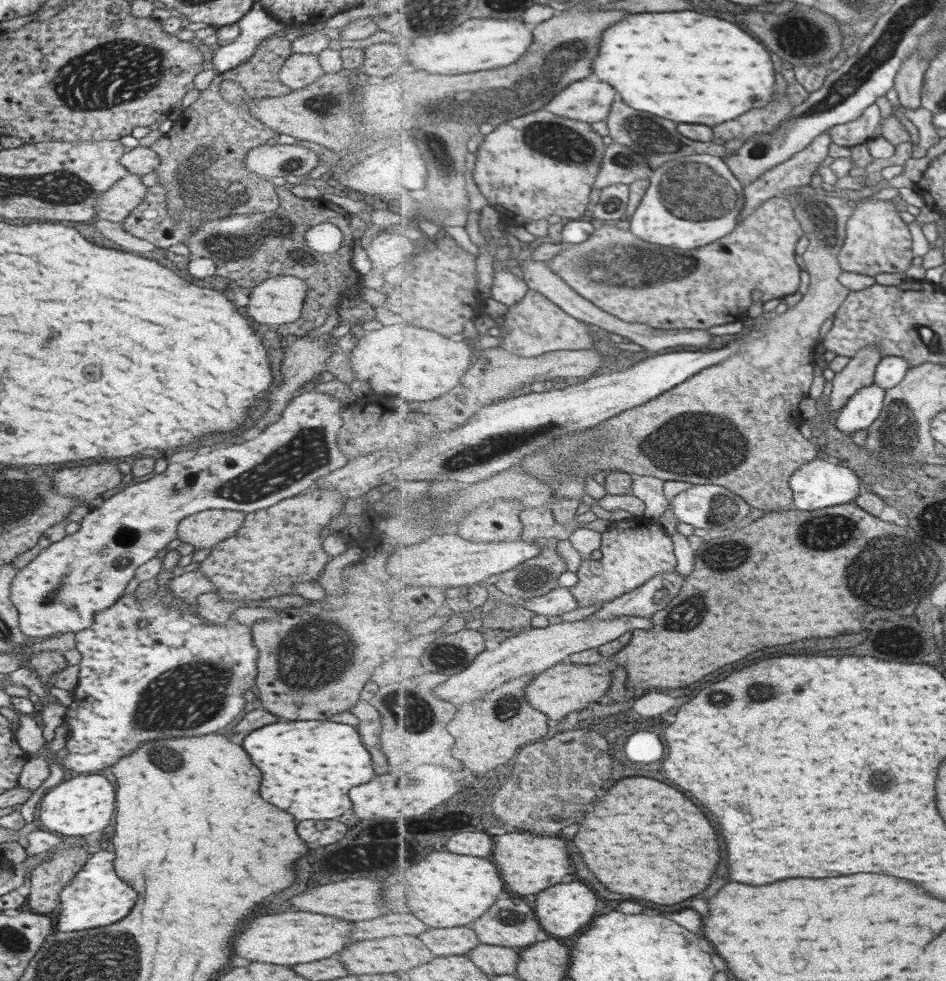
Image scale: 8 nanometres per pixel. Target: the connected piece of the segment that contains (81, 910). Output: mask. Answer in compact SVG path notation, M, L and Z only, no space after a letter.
M107 850L95 852L83 864L58 896L59 910L52 915L59 932L78 932L113 925L124 918L136 901L136 892L113 869L115 855Z

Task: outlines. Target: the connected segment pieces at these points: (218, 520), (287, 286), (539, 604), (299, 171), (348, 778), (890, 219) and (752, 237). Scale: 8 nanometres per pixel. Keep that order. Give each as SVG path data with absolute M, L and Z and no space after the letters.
M207 509L182 518L176 528L176 539L195 549L209 548L233 536L241 526L244 512Z
M295 276L267 278L247 291L247 314L261 324L292 323L301 314L307 290Z
M559 587L547 593L547 596L527 600L525 608L545 617L561 616L565 612L581 607L578 602L569 587Z
M261 145L249 149L242 160L247 174L270 181L275 176L304 176L317 166L317 155L300 145Z
M279 720L279 722L257 728L255 732L249 732L241 740L241 748L247 752L251 762L263 774L261 786L259 786L261 798L281 808L283 812L291 814L297 820L329 820L329 818L341 816L345 810L351 808L347 790L367 782L373 774L369 754L361 746L355 728L347 724L333 724L329 720Z
M874 199L857 201L854 215L848 222L846 241L840 250L840 263L844 271L857 272L869 276L877 276L881 272L905 275L913 265L913 236L907 223L899 216L900 207L893 202Z
M785 195L777 196L764 202L759 208L756 208L755 212L752 212L748 218L737 225L735 231L731 235L724 236L723 239L719 239L715 243L709 244L707 248L701 248L701 252L693 250L693 256L677 256L677 252L671 247L655 246L651 243L645 243L637 236L633 234L633 231L621 228L621 224L613 224L611 222L605 222L601 224L601 227L596 229L592 238L585 243L581 243L579 246L572 245L568 250L562 250L562 252L555 258L552 258L547 264L556 272L566 283L569 283L577 293L582 297L587 298L590 302L593 302L597 307L602 308L605 312L617 316L619 320L623 320L629 323L647 324L652 328L674 330L674 329L698 329L707 330L713 328L713 326L719 326L724 324L731 324L734 322L741 322L748 317L749 306L754 302L769 302L776 298L783 298L787 294L795 294L797 290L800 290L800 284L802 281L803 271L799 267L799 264L795 262L795 248L797 248L796 242L799 242L801 238L806 234L802 222L796 215L792 200L786 198Z

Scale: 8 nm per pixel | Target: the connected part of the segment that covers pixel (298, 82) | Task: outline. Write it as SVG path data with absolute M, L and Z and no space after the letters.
M291 53L278 70L278 80L292 91L317 80L323 73L316 55Z

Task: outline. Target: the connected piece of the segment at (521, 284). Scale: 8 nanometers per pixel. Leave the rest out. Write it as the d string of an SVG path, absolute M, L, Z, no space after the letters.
M506 268L495 272L495 276L491 287L491 297L495 301L499 301L507 307L513 307L523 301L530 288L519 272Z

